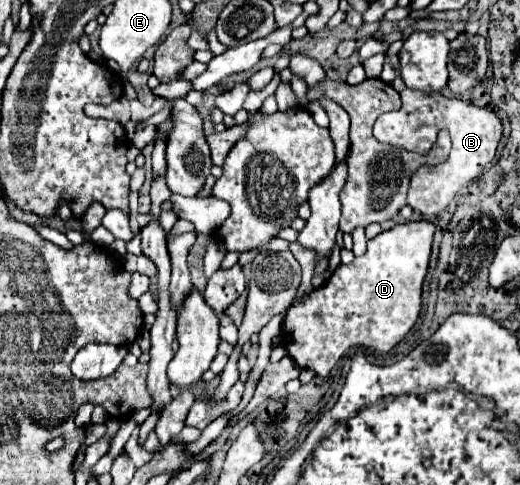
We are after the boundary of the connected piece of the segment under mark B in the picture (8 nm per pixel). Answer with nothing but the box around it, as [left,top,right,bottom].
[401,89,503,217]

